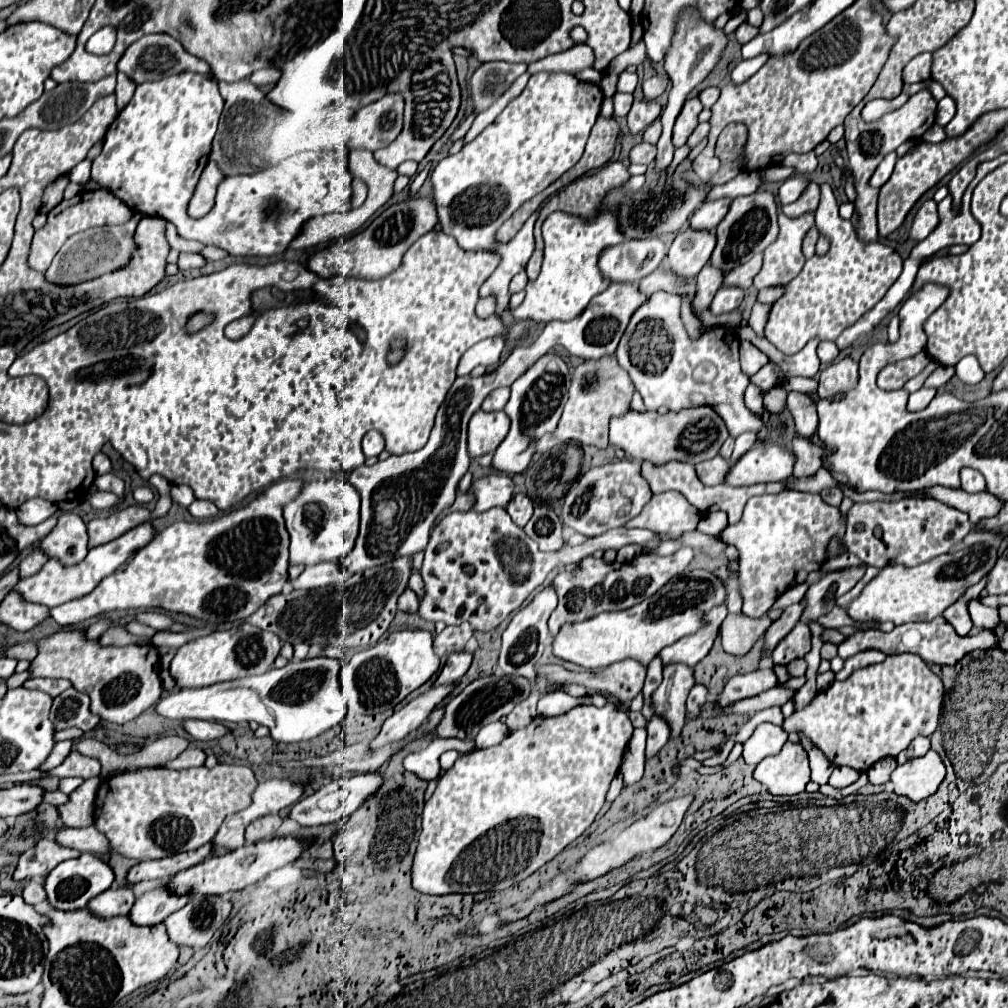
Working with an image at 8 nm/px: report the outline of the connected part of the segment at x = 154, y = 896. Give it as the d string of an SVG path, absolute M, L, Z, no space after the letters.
M161 885L161 887L155 887L155 889L143 893L141 897L137 897L129 917L135 925L151 927L151 925L163 923L165 917L169 917L171 913L181 909L189 899L191 899L189 893L179 895L179 893L173 893L169 887Z

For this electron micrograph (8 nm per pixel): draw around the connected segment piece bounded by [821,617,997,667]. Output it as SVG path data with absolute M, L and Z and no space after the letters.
M935 617L931 623L907 623L907 625L895 627L891 633L855 633L847 641L845 641L845 635L839 633L839 631L825 631L821 637L823 637L823 643L835 643L837 645L838 655L843 660L855 655L855 653L867 651L867 649L877 649L877 651L883 651L887 655L897 655L897 653L907 651L907 653L919 655L929 665L937 663L937 665L951 665L951 667L957 665L971 651L977 651L977 649L985 651L985 649L993 649L997 645L997 635L993 635L993 633L983 635L979 631L975 637L971 637L971 635L959 637L943 617Z

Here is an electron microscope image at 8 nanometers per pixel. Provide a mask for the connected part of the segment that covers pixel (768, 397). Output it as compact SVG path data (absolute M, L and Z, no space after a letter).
M781 385L769 389L769 391L763 395L763 405L765 405L765 409L767 409L771 415L783 413L785 401L787 401L787 391L785 391Z

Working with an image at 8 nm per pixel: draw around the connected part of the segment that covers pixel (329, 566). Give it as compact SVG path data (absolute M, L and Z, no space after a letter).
M317 563L311 567L305 567L305 571L291 581L293 589L317 589L335 583L341 579L341 569L337 569L337 563Z

